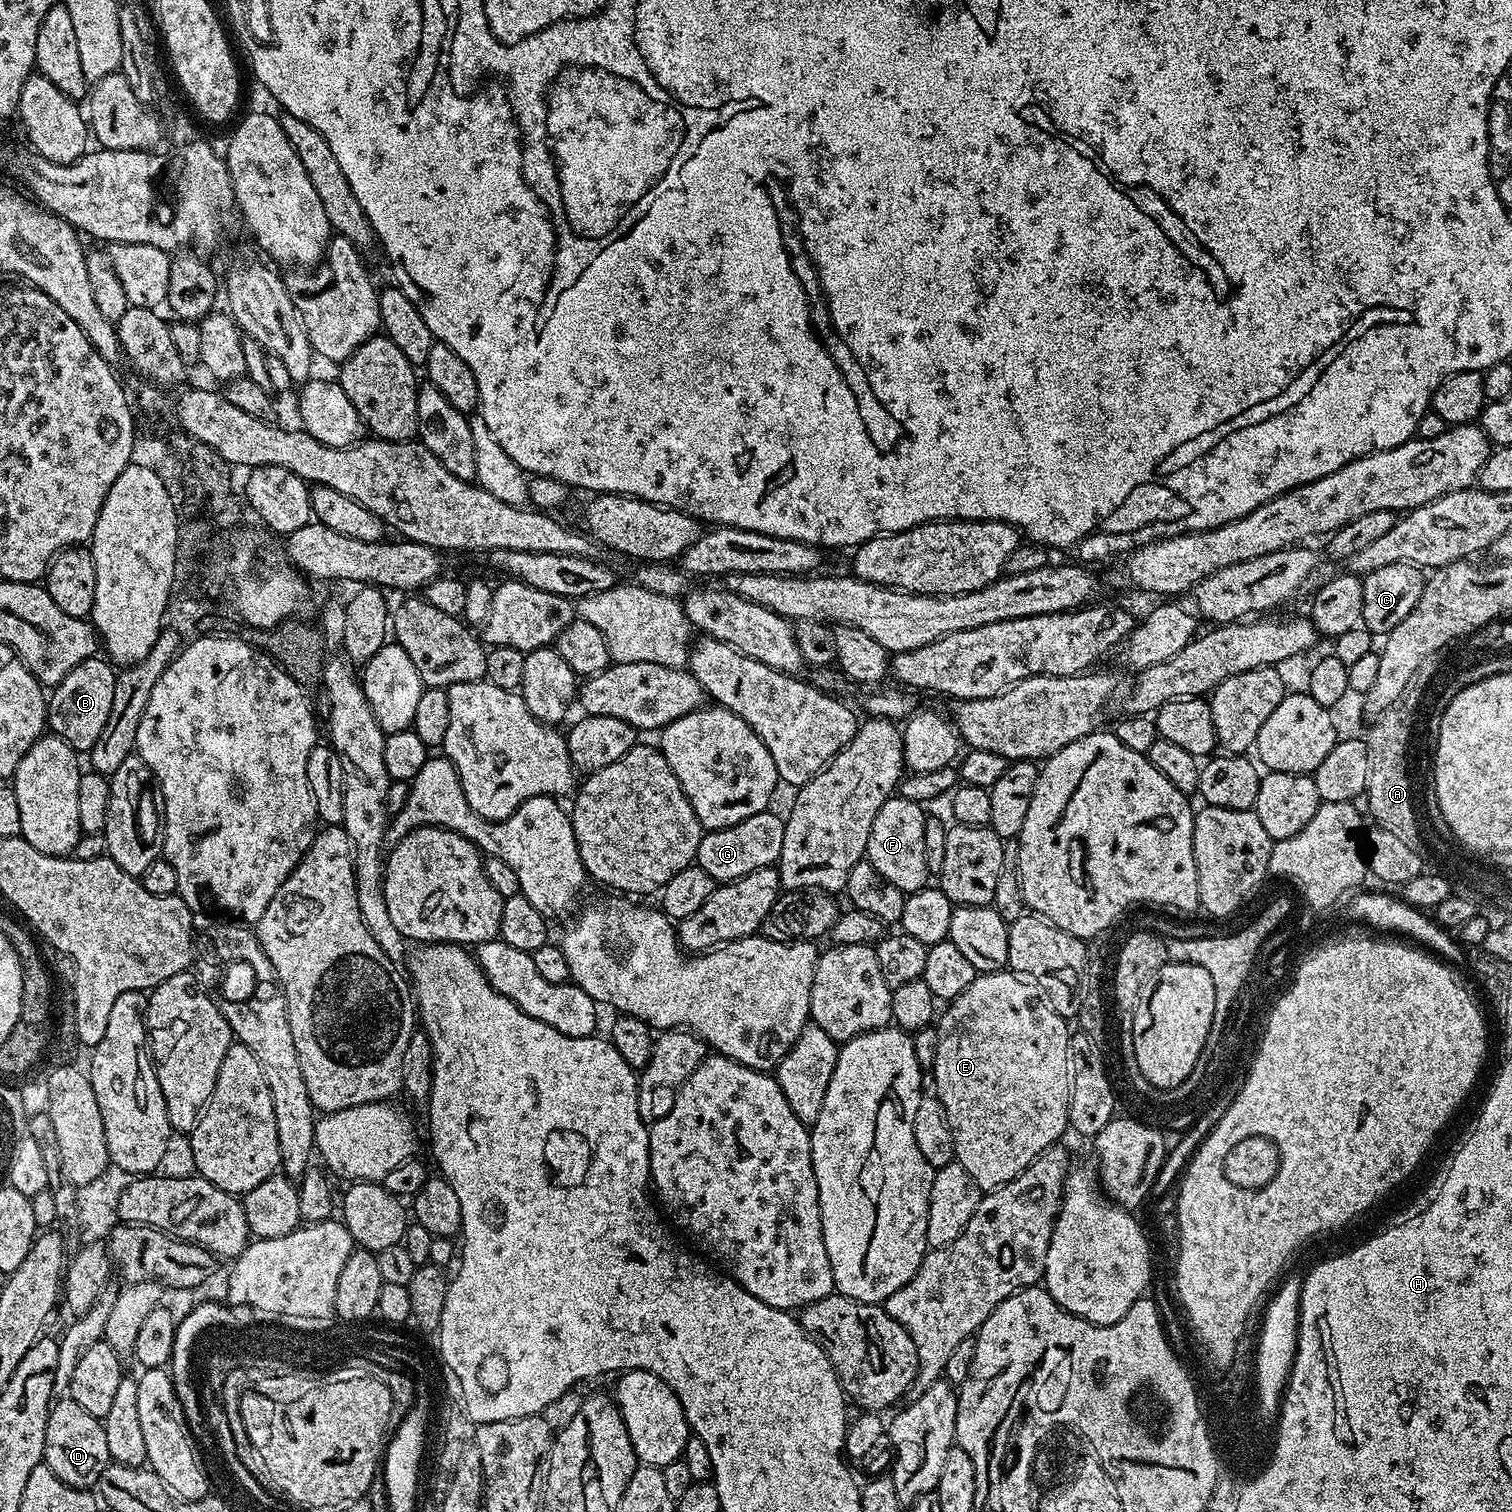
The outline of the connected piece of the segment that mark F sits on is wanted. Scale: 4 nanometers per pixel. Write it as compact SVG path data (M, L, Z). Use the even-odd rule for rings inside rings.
M893 795L878 810L878 818L874 818L874 826L870 826L870 842L866 858L890 882L898 886L904 893L922 890L929 883L930 873L926 866L926 812L914 800Z

